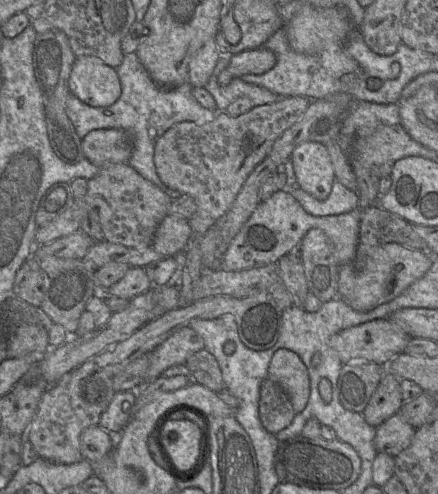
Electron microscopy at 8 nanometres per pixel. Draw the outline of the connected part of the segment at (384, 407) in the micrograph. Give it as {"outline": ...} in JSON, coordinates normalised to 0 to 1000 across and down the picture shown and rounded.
{"outline":[[[881,747],[861,787],[826,834],[833,852],[861,866],[925,816],[918,804],[916,767]]]}

